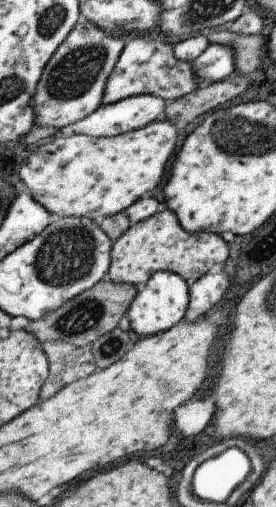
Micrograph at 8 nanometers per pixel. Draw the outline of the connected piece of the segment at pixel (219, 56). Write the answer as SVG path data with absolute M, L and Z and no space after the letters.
M209 44L202 54L191 62L191 68L200 86L222 81L224 76L234 72L233 53L229 47Z

